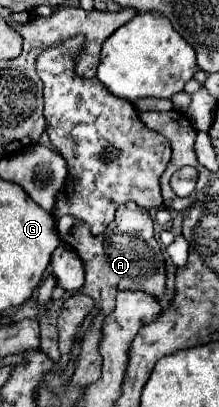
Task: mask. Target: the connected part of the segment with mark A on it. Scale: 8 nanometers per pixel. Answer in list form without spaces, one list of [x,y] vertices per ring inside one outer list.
[[[119,207],[115,219],[107,225],[107,229],[101,235],[91,235],[89,225],[85,221],[73,219],[71,215],[63,215],[57,221],[57,231],[59,237],[79,253],[85,265],[85,285],[81,291],[95,301],[91,313],[87,315],[87,323],[85,323],[87,327],[81,329],[81,337],[79,337],[81,351],[71,379],[73,385],[85,387],[101,377],[101,355],[97,351],[97,343],[101,339],[101,321],[105,315],[113,311],[117,291],[141,289],[153,297],[163,295],[165,263],[159,243],[153,237],[153,221],[149,215],[143,215],[141,207]]]

